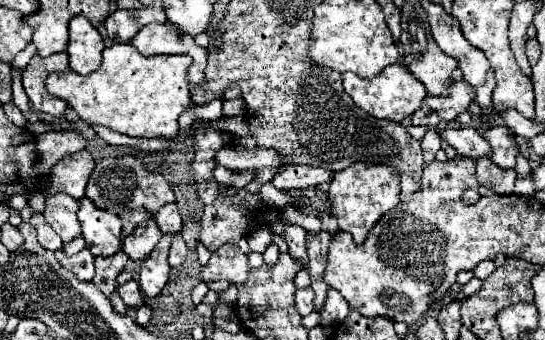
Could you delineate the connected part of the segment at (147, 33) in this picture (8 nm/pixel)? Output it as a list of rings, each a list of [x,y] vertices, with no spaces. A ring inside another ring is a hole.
[[[149,24],[141,28],[133,38],[131,44],[143,54],[143,56],[155,56],[155,54],[189,54],[193,58],[193,66],[187,71],[190,89],[197,84],[203,84],[203,72],[207,66],[207,50],[197,46],[193,36],[181,32],[179,28],[173,28],[173,24]]]

